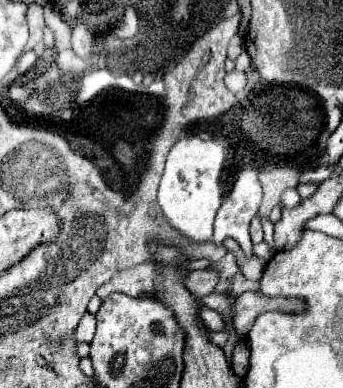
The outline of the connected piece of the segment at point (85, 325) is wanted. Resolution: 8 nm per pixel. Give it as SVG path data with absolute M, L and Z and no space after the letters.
M85 314L79 322L79 326L75 328L75 342L91 342L93 334L95 334L95 316Z

